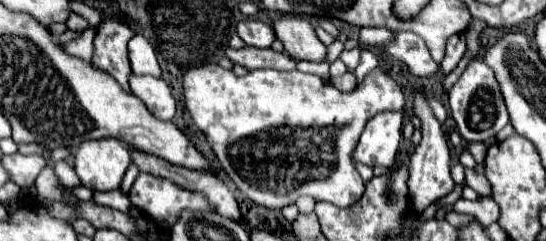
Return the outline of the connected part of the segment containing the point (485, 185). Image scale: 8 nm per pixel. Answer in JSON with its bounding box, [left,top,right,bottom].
[465,169,491,197]

